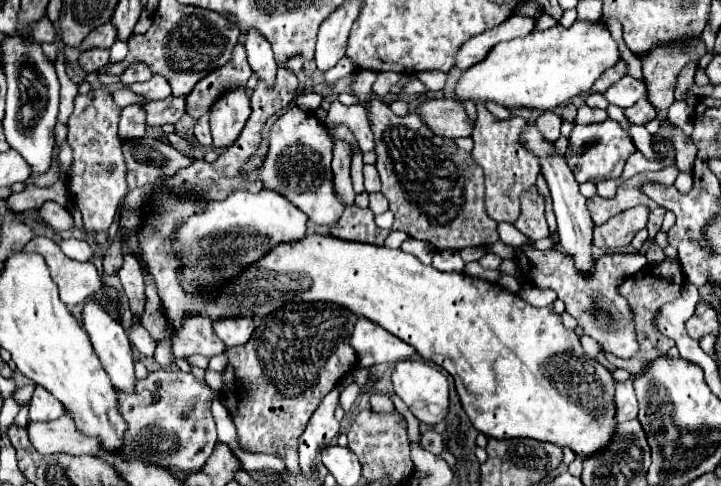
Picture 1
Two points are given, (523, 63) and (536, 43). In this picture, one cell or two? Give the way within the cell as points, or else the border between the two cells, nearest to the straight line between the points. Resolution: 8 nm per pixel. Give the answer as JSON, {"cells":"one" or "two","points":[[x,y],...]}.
{"cells":"one","points":[[535,56]]}

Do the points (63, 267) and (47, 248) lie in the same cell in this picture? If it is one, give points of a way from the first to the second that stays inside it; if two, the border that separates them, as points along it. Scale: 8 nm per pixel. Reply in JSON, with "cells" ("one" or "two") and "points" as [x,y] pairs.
{"cells":"one","points":[[59,255]]}

